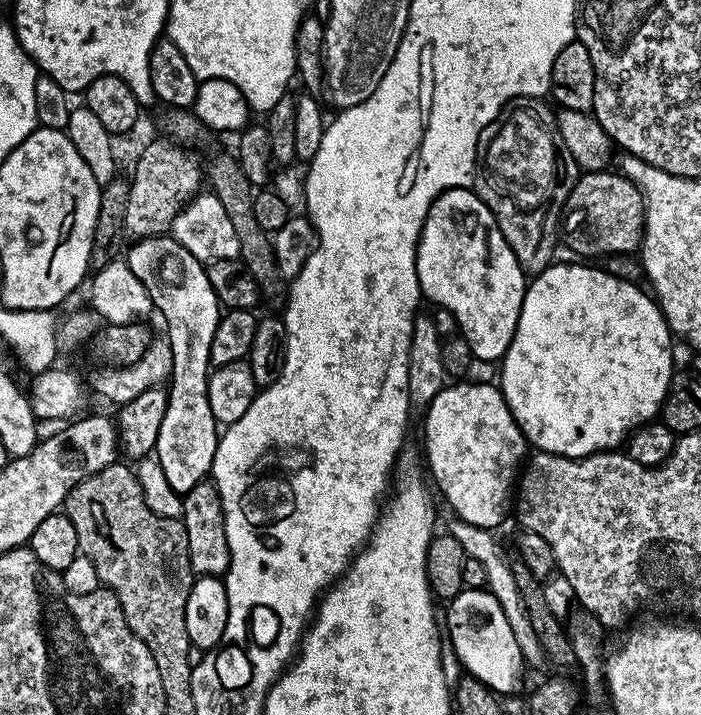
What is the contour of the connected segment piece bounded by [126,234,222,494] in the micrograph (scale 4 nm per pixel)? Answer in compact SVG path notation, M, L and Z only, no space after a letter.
M146 236L133 244L136 245L132 249L127 249L126 263L134 270L138 282L146 286L153 309L165 316L166 339L174 358L172 374L166 384L166 414L162 414L154 455L170 486L183 494L209 479L216 453L218 425L214 414L210 414L208 374L212 368L210 342L214 342L214 330L218 330L222 305L212 289L207 267L173 236Z

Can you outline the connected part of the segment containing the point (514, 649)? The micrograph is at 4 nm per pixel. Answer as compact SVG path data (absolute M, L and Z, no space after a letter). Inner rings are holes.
M465 588L454 599L447 601L446 608L446 640L456 651L454 656L459 667L501 697L519 693L520 675L526 671L526 665L522 650L518 650L518 638L514 638L514 630L510 630L510 622L506 622L506 614L502 614L498 598L484 588Z

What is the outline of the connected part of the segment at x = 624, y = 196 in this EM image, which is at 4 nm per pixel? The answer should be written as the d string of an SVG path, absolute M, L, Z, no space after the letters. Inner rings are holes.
M605 170L603 172L584 172L573 186L572 192L568 195L568 200L564 204L562 213L562 244L569 248L572 252L577 252L577 257L592 258L588 256L604 256L603 258L611 258L621 254L632 254L640 247L640 237L644 235L644 202L639 186L634 181L629 180L627 176L616 170Z

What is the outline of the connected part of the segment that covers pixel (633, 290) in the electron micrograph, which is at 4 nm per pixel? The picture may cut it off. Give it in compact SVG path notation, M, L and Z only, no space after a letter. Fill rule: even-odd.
M553 262L549 264L545 272L540 273L527 285L524 301L520 307L516 333L506 350L502 367L498 372L498 387L504 393L506 402L510 406L510 414L514 414L514 422L518 422L525 441L533 449L570 458L593 456L595 452L619 449L636 429L641 428L644 424L653 423L661 415L674 371L674 365L672 365L674 337L668 331L668 323L665 322L664 315L660 313L660 305L656 303L655 299L645 289L644 293L639 288L639 283L623 280L621 276L615 276L613 272L609 272L603 267L600 267L601 269L591 268L588 265L591 263L588 262L576 263L580 264Z

